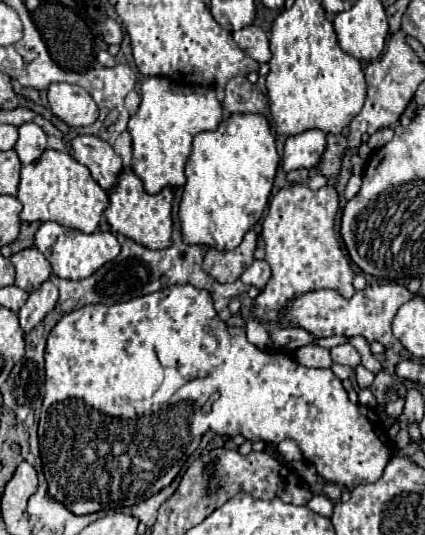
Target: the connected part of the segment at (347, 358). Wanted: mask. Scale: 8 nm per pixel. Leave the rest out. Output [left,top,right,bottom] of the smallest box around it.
[330,344,360,368]

